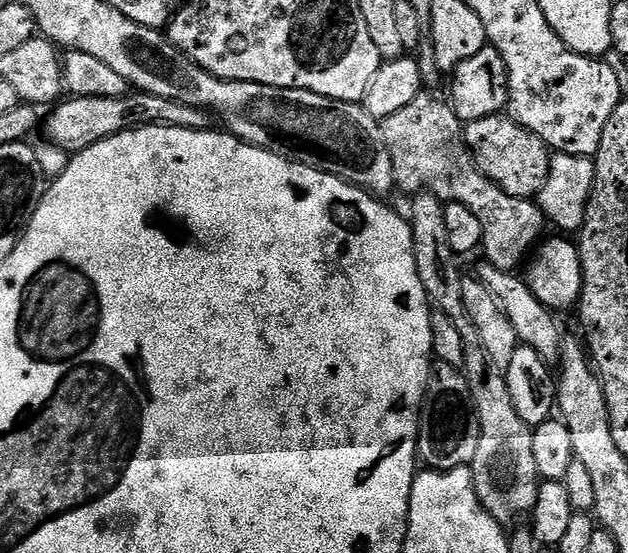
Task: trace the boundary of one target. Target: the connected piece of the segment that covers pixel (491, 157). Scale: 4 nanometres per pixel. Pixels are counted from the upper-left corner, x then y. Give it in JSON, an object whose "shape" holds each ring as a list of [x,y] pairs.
{"shape":[[[491,114],[488,118],[466,123],[463,138],[466,138],[473,152],[471,154],[473,162],[483,162],[484,169],[487,169],[494,178],[499,178],[511,193],[521,194],[525,200],[536,195],[539,186],[537,182],[533,183],[533,179],[537,176],[537,170],[548,169],[546,168],[548,151],[534,134],[523,129],[519,123],[512,122],[510,117]]]}

